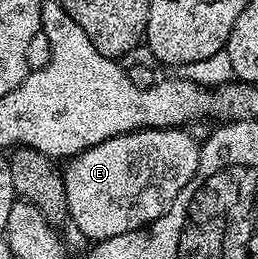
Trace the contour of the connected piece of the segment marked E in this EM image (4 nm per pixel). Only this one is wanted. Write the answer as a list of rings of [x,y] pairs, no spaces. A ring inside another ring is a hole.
[[[181,127],[144,128],[128,132],[125,136],[113,136],[111,140],[100,142],[65,165],[62,173],[66,201],[70,211],[69,223],[75,224],[86,235],[87,241],[97,242],[116,238],[116,234],[128,234],[140,230],[160,218],[172,206],[176,194],[188,186],[188,182],[198,169],[199,141],[193,140]]]

